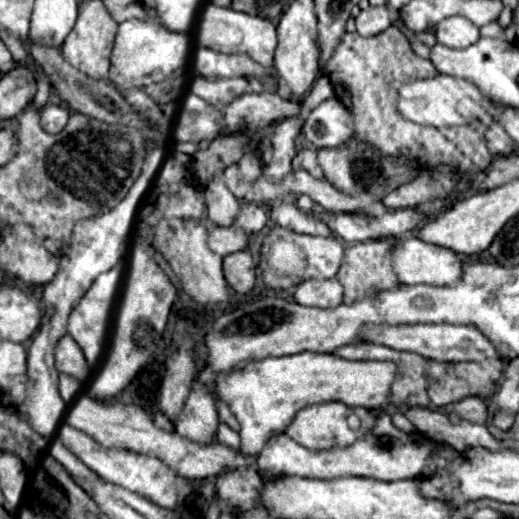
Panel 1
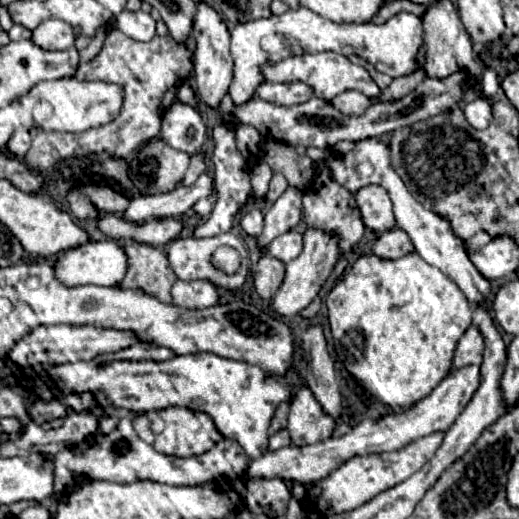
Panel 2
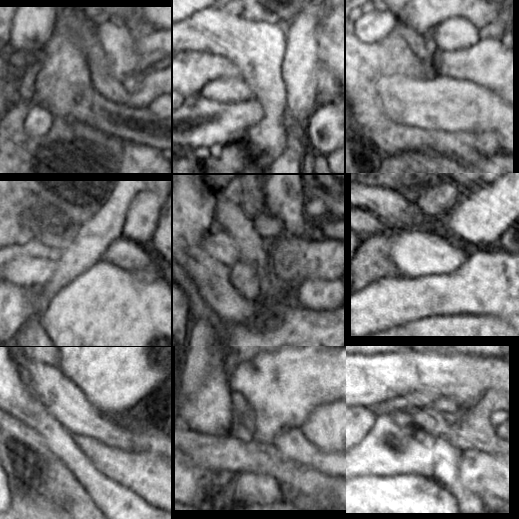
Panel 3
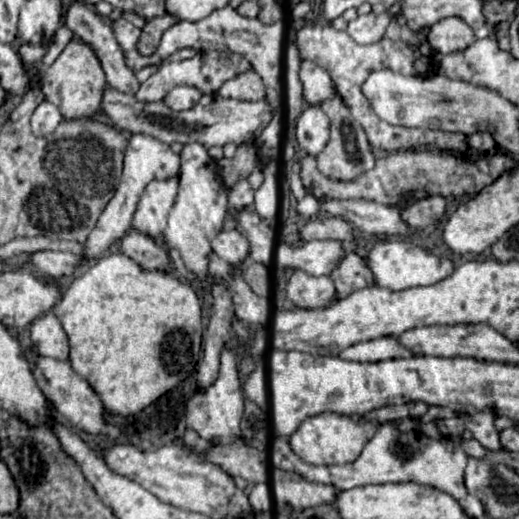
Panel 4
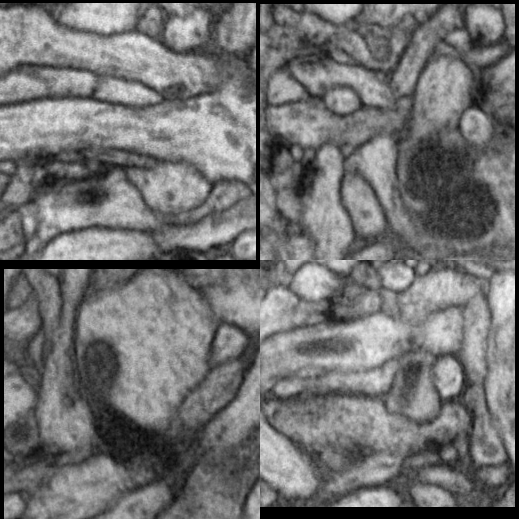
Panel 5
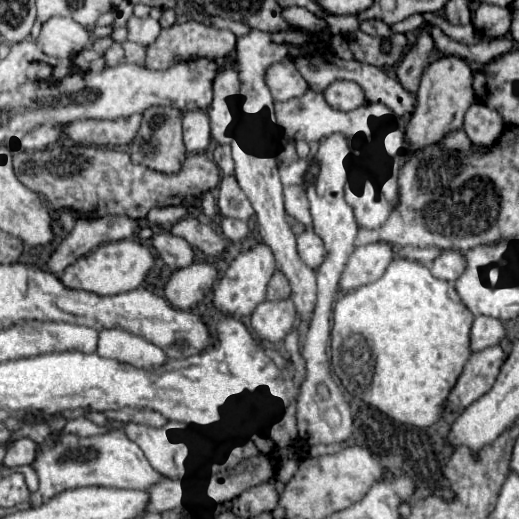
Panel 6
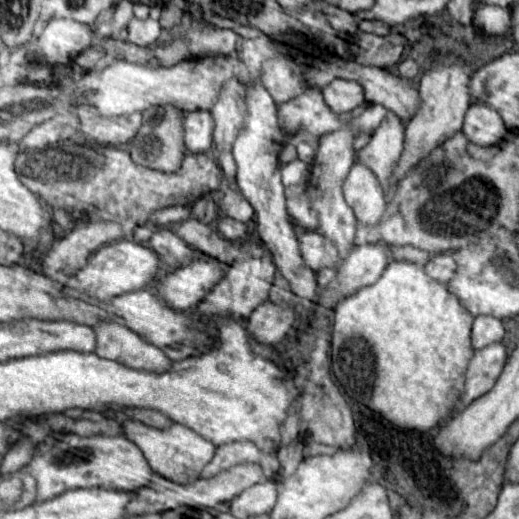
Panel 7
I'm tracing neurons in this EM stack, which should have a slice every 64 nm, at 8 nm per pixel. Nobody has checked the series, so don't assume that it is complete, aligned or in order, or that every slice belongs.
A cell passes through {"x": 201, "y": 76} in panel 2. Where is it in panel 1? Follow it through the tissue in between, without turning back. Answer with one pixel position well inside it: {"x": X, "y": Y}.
{"x": 296, "y": 60}

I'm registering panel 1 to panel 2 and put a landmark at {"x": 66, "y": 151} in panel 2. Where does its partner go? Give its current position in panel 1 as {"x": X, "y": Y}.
{"x": 445, "y": 148}

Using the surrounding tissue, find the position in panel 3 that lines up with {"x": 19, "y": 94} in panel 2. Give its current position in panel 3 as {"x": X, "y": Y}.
{"x": 492, "y": 93}

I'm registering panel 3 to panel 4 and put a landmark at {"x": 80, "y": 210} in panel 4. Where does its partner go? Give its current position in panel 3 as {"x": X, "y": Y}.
{"x": 72, "y": 218}

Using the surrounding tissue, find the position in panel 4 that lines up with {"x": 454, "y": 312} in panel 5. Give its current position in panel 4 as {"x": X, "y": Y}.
{"x": 305, "y": 66}

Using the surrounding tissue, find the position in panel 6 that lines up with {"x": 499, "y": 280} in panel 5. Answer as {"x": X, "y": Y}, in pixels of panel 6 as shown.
{"x": 244, "y": 33}

